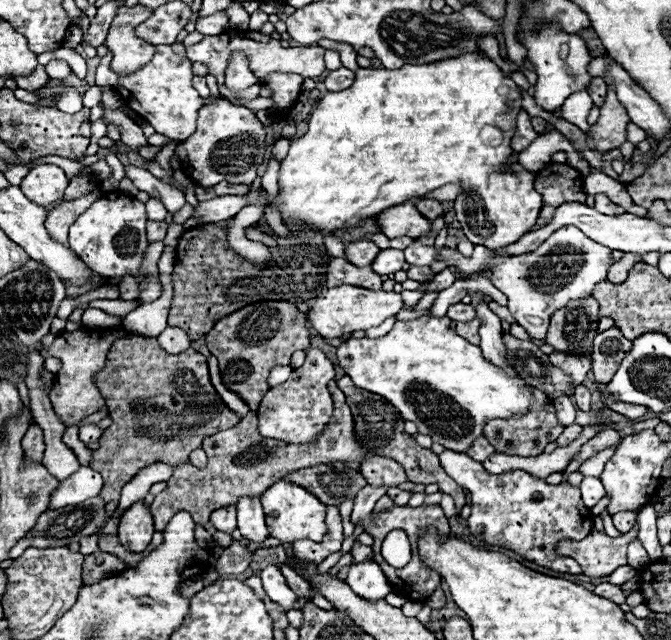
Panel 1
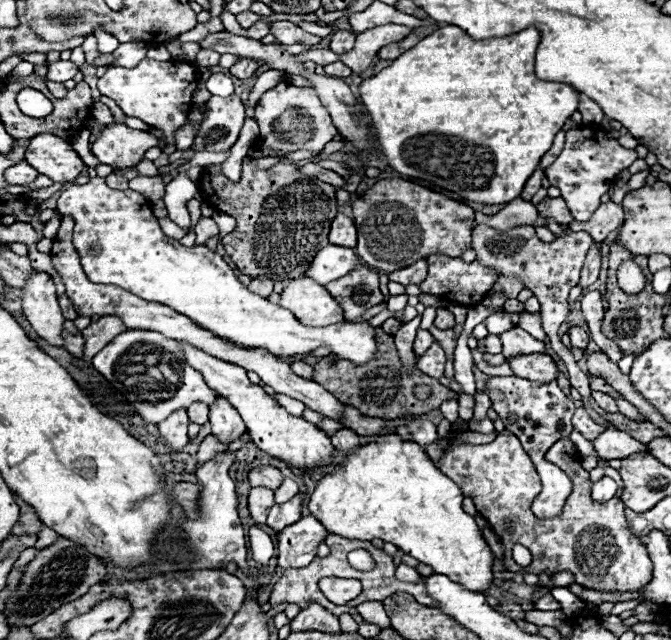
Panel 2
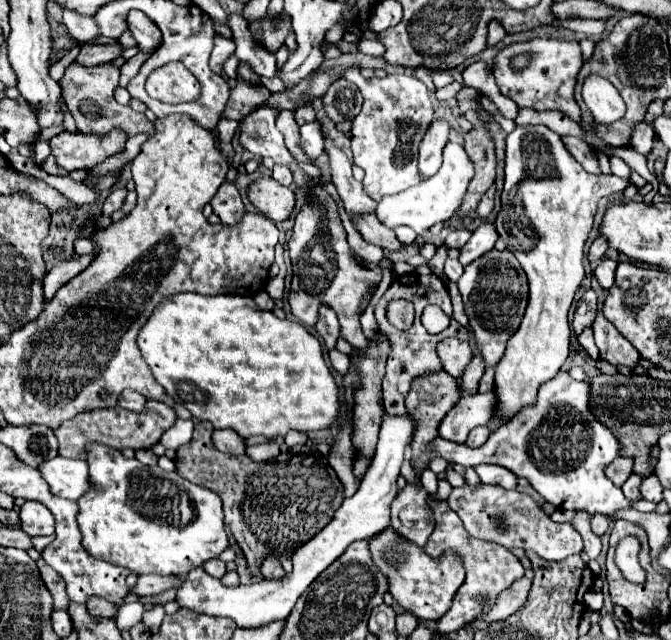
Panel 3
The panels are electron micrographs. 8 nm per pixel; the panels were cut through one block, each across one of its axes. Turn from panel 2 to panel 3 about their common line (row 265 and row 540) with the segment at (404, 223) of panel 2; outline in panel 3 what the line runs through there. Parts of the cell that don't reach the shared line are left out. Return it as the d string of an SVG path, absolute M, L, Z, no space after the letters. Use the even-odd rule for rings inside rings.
M392 526L382 530L378 538L370 538L368 544L374 564L382 568L382 574L386 574L388 592L404 610L410 610L418 620L438 620L448 612L452 598L466 576L462 558L454 554L454 550L446 550L438 558L430 558L424 550L418 550L414 542L404 542L402 536L394 534Z

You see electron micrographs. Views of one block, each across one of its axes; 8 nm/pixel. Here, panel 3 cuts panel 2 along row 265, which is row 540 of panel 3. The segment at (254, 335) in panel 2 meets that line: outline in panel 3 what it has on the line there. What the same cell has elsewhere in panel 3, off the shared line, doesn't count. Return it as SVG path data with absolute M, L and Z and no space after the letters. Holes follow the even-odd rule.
M96 442L86 446L86 462L90 470L90 490L78 500L80 512L76 522L82 532L82 546L94 558L128 568L134 576L184 576L188 570L216 558L228 546L222 500L212 490L184 480L178 472L164 472L162 468L144 466L136 458L126 458L120 450L110 450L110 446Z

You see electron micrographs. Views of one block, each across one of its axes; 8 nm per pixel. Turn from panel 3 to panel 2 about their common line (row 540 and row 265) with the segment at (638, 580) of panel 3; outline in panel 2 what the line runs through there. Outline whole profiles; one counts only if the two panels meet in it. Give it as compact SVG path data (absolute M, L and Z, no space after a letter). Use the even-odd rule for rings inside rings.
M632 259L622 262L622 266L618 268L618 286L626 294L634 294L634 292L642 292L645 285L646 278L640 267Z

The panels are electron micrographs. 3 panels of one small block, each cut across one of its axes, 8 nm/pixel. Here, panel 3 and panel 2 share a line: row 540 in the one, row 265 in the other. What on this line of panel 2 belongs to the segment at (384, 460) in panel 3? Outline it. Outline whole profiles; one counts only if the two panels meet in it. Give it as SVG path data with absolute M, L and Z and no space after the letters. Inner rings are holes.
M328 244L326 248L322 248L322 252L318 252L318 256L314 256L314 260L310 262L310 268L306 268L304 276L312 278L324 286L332 280L346 276L350 270L356 268L358 262L360 262L360 258L356 256L356 252L352 248Z

